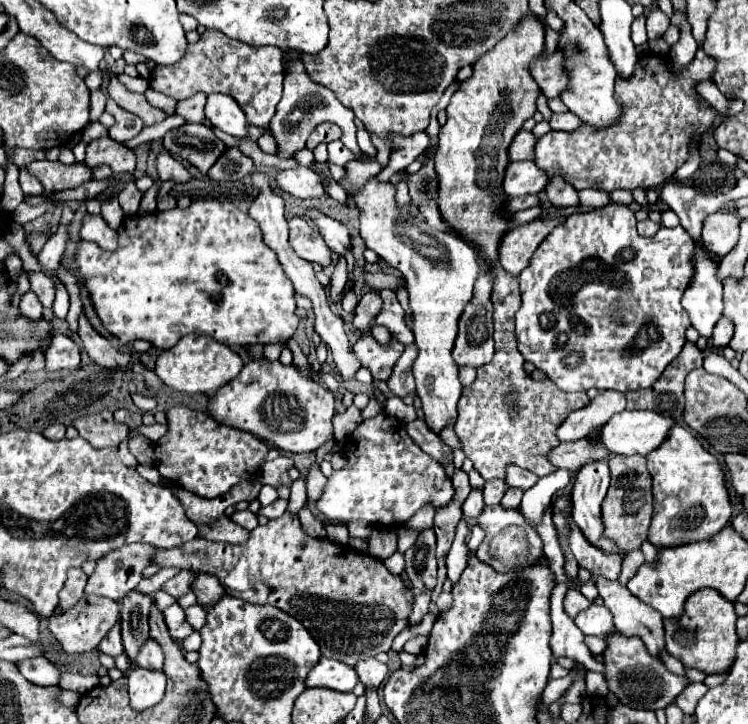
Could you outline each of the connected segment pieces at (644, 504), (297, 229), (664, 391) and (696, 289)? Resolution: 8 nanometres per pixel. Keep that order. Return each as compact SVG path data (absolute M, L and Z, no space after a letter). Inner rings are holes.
M609 457L609 471L611 471L611 487L603 501L603 525L605 535L617 541L625 553L639 549L641 543L647 539L651 515L653 515L653 491L651 491L651 475L647 471L645 457Z
M303 217L289 219L289 243L293 245L293 251L299 257L311 263L319 263L321 267L331 265L329 245L323 241L323 235L313 225L309 225L307 219Z
M687 343L681 351L681 357L665 369L661 379L657 379L649 389L641 389L637 393L627 393L627 409L649 409L663 417L671 417L681 421L683 415L683 381L689 371L703 365L703 353L697 345Z
M695 245L693 257L695 277L693 285L689 285L681 301L683 309L691 319L691 325L705 339L711 339L713 327L723 315L723 287L717 281L717 265L719 263L707 259Z

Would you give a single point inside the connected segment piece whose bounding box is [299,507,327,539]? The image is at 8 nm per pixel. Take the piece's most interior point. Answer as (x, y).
(311, 524)

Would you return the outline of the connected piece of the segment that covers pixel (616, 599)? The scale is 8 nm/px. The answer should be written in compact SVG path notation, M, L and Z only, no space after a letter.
M599 577L595 581L599 597L603 605L613 613L613 625L619 633L637 635L645 641L649 653L659 657L659 649L665 647L665 631L663 631L663 617L637 597L629 593L619 581L609 581Z

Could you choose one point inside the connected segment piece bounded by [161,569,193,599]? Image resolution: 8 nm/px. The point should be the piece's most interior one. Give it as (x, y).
(179, 585)

